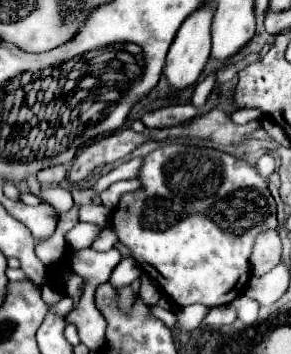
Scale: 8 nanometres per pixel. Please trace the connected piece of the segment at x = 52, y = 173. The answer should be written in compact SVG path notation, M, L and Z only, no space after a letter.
M57 165L57 167L49 167L49 169L43 169L37 173L37 181L39 183L51 183L51 185L59 185L63 183L67 177L67 167L63 165Z

